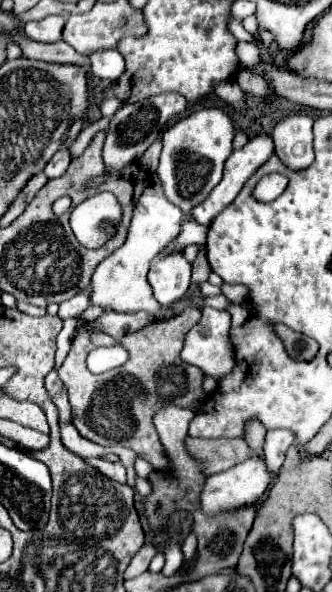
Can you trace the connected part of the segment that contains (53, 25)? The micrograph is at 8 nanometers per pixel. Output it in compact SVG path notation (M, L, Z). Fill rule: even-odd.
M46 16L38 22L28 22L24 26L24 32L28 38L36 42L58 42L62 38L66 18L64 16Z

